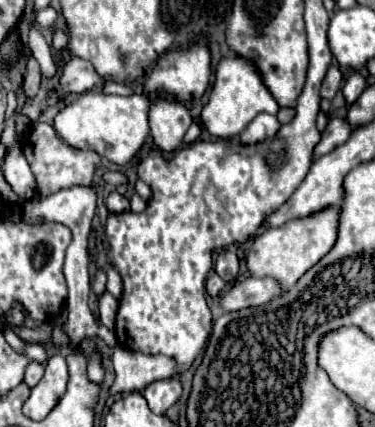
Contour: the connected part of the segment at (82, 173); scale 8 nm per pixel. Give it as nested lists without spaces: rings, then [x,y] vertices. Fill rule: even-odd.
[[[35,125],[31,129],[31,143],[25,145],[25,155],[29,161],[29,167],[35,175],[37,183],[37,199],[43,199],[43,195],[53,195],[55,191],[61,191],[63,187],[79,185],[79,183],[91,183],[95,169],[101,165],[101,157],[95,151],[75,151],[69,145],[65,145],[57,133],[53,133],[51,125]],[[37,127],[37,129],[35,129]]]

